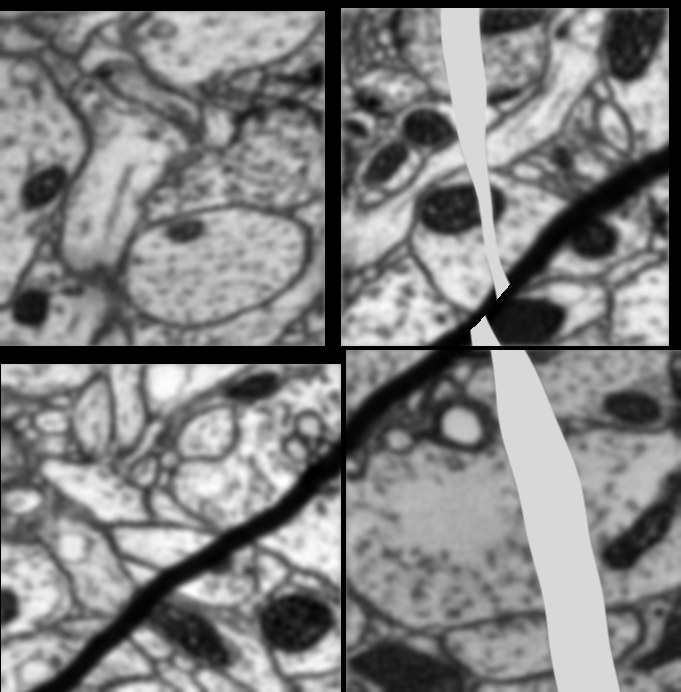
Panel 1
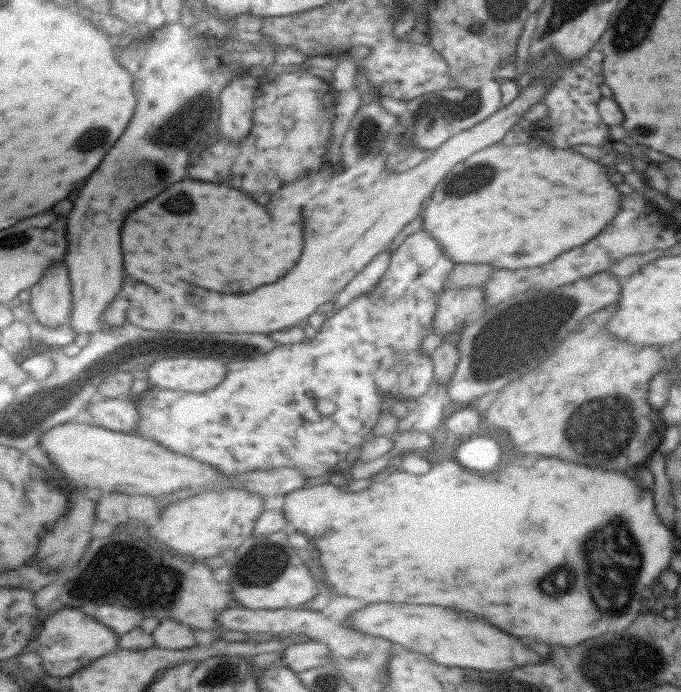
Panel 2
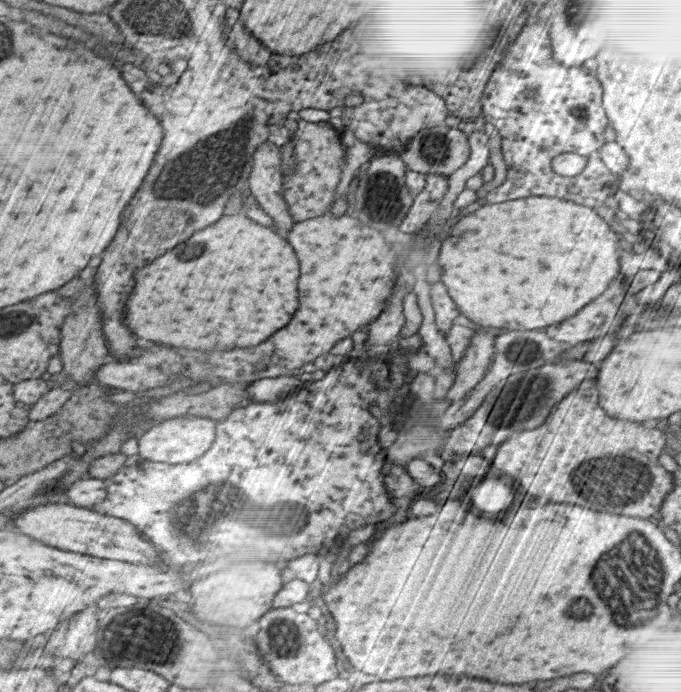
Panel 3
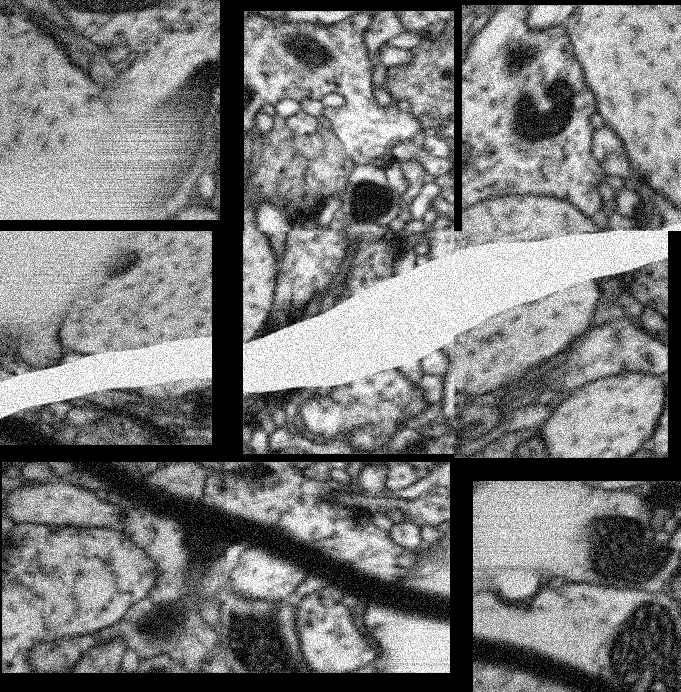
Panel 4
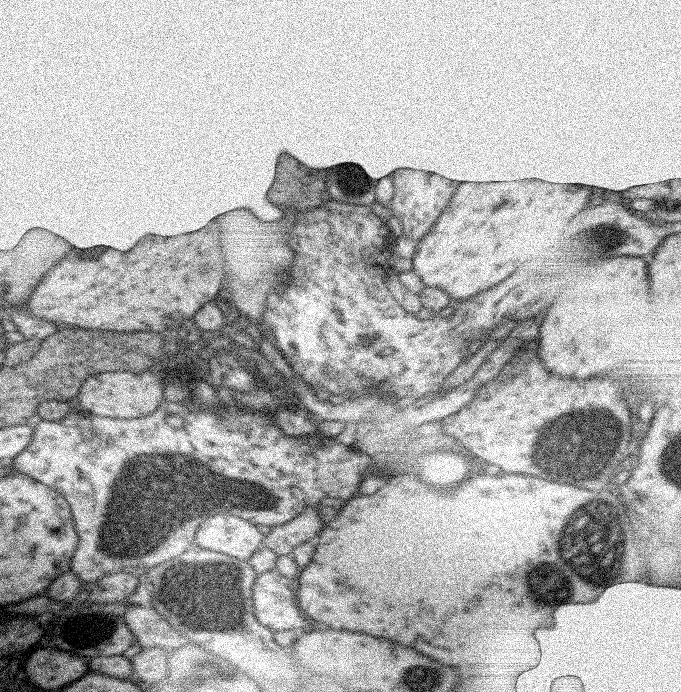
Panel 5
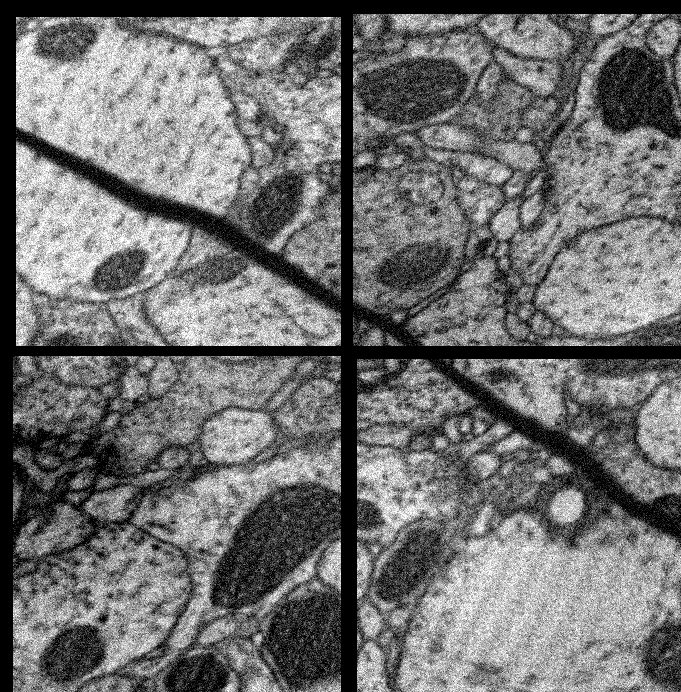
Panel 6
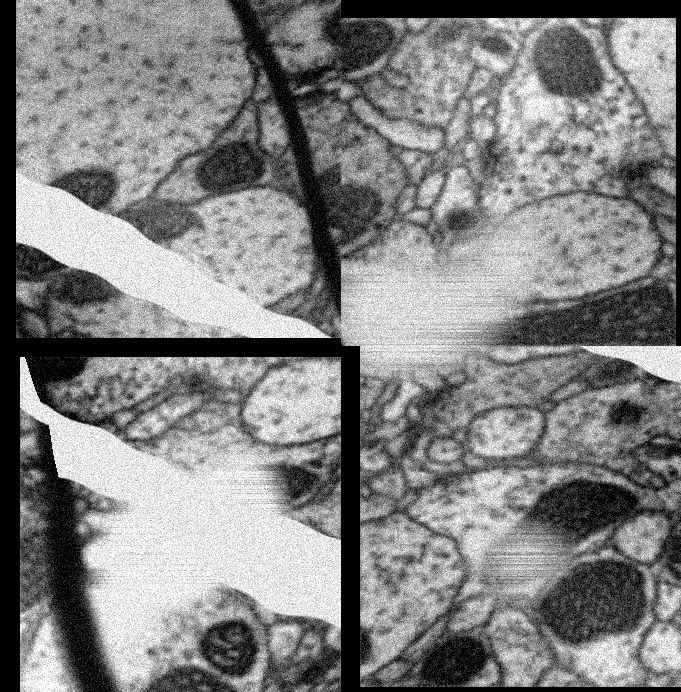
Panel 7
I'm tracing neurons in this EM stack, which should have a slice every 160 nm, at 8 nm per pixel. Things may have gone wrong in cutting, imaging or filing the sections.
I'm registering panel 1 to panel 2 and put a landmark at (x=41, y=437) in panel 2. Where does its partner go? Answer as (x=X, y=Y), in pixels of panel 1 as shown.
(x=65, y=526)

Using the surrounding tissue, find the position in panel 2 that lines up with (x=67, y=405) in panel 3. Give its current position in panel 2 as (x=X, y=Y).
(x=41, y=329)

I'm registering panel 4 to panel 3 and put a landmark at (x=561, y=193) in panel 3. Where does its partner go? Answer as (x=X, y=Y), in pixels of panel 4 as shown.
(x=541, y=192)

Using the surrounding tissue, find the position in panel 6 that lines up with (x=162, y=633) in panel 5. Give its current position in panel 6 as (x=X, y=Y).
(x=276, y=690)

